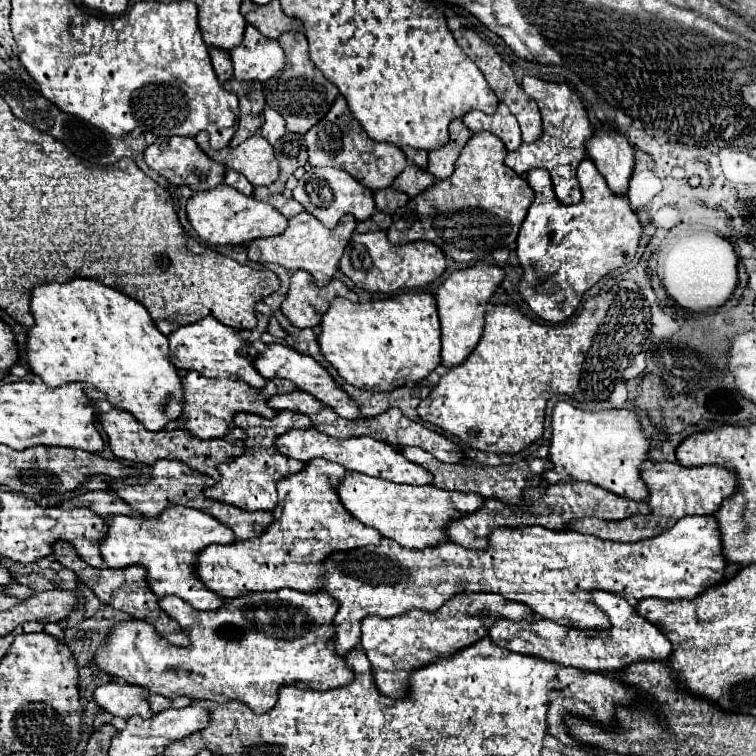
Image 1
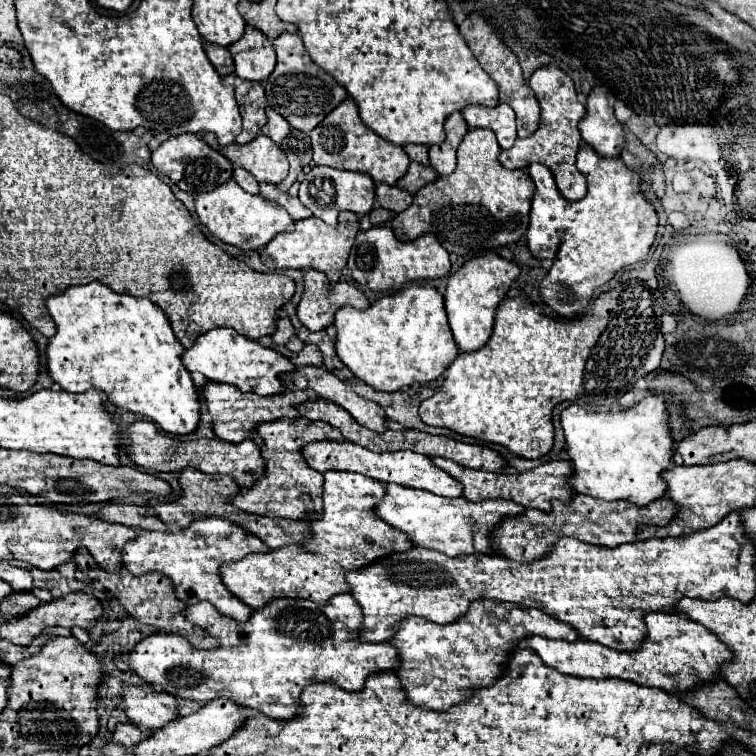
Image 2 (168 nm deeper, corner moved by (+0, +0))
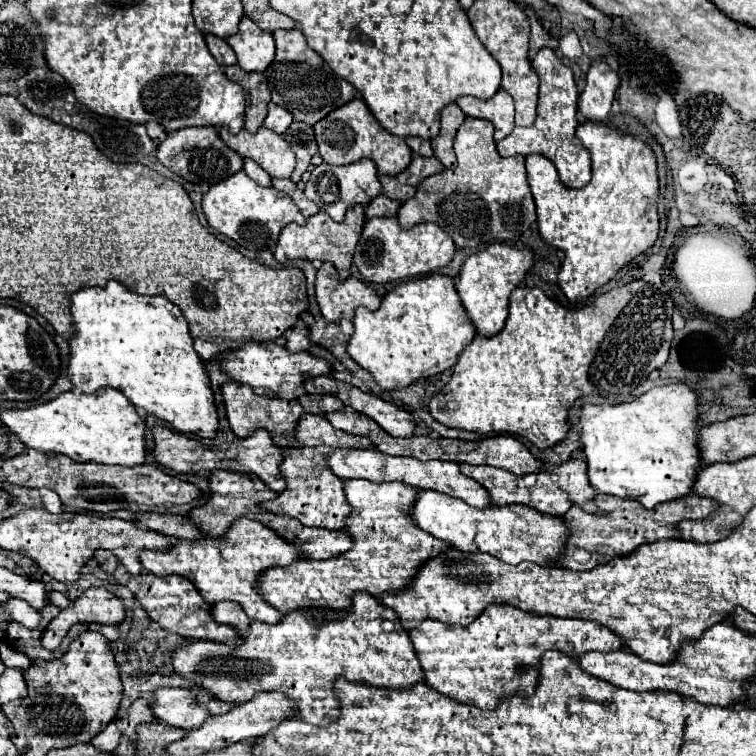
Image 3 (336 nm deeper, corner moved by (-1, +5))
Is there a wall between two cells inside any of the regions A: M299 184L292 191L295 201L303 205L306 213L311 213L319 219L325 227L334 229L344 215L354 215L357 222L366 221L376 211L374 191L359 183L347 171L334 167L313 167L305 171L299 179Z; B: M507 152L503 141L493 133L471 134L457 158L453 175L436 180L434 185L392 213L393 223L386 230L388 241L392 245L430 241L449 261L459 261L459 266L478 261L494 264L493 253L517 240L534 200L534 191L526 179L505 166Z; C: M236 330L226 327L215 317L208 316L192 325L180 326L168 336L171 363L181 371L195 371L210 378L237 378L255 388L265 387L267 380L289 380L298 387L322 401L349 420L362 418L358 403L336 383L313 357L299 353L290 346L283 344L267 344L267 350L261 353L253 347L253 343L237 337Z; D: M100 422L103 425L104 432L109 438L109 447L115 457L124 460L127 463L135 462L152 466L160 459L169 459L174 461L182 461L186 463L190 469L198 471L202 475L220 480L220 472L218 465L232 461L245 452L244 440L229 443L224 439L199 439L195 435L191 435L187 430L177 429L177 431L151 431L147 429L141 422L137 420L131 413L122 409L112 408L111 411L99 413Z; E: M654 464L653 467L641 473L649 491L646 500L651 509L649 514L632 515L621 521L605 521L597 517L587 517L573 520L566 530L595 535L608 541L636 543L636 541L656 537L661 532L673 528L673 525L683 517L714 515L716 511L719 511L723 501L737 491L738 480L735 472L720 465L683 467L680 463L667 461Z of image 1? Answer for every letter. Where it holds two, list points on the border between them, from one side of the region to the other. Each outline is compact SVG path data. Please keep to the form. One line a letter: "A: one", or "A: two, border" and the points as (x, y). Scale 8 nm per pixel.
A: one
B: one
C: two, border (260, 353), (254, 359), (254, 367), (267, 379)
D: one
E: one

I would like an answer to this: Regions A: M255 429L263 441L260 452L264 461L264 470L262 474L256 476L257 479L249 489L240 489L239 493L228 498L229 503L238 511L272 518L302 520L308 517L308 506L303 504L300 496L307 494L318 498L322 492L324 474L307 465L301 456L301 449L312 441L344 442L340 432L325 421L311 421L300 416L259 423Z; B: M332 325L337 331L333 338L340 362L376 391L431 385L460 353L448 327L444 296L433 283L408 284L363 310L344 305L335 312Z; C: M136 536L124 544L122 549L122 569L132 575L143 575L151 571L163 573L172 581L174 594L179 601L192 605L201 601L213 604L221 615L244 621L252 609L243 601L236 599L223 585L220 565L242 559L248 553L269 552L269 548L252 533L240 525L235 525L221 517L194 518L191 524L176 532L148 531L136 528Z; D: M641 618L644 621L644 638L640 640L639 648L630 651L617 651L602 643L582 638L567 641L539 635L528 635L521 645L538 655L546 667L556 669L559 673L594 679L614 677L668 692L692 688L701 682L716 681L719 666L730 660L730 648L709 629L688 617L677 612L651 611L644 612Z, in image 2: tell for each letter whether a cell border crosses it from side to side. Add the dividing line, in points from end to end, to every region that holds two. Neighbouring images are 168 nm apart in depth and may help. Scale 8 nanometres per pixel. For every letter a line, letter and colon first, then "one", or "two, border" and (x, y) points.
A: one
B: one
C: one
D: one

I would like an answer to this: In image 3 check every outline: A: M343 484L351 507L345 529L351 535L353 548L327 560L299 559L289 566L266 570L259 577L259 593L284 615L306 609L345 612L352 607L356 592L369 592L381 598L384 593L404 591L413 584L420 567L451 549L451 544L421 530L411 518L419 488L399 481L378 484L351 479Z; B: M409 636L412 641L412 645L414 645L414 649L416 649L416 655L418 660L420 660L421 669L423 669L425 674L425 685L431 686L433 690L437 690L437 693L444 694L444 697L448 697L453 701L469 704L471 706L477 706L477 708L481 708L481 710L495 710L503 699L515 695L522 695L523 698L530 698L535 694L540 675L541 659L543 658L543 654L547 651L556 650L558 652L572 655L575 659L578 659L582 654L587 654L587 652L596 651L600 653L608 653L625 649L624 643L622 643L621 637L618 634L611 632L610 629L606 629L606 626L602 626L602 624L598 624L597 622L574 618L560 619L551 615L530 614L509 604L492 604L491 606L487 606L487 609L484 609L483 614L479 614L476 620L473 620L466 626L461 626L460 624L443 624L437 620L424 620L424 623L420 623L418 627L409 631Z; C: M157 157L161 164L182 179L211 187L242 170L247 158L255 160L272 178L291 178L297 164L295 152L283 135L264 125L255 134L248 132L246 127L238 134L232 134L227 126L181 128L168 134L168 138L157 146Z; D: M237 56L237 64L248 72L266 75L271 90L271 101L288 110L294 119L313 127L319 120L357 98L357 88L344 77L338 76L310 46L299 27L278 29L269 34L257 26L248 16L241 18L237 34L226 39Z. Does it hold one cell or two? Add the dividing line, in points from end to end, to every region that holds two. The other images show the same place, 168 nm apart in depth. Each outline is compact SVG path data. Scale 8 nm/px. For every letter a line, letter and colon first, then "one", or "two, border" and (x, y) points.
A: one
B: one
C: two, border (218, 128), (219, 137), (243, 159)
D: two, border (273, 34), (274, 56), (262, 72)

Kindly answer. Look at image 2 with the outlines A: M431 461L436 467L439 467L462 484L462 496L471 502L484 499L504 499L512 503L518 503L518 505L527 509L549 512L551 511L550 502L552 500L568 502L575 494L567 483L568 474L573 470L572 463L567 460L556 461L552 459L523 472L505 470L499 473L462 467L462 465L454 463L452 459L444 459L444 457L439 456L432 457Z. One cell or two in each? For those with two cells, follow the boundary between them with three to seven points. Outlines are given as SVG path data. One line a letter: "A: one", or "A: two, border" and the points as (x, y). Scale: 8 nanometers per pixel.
A: one

